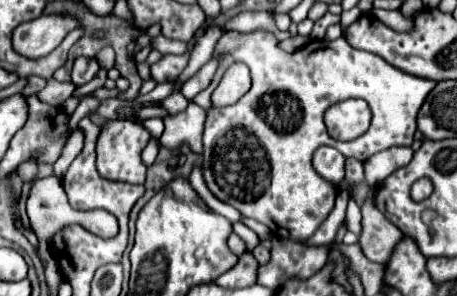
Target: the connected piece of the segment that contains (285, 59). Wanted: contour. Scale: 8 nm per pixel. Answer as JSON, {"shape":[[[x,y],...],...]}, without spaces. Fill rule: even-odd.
{"shape":[[[254,30],[254,32],[226,32],[216,48],[214,56],[220,58],[218,70],[214,74],[212,84],[202,90],[192,102],[206,108],[206,126],[204,126],[204,180],[210,192],[234,206],[244,218],[254,218],[262,224],[266,224],[270,231],[282,238],[292,238],[296,242],[306,242],[316,228],[326,220],[330,210],[334,208],[336,200],[336,188],[328,184],[324,178],[320,178],[312,168],[312,154],[320,146],[332,146],[340,150],[346,158],[358,158],[368,160],[376,152],[388,150],[392,146],[406,146],[412,144],[414,132],[416,132],[416,116],[418,110],[428,96],[428,92],[436,86],[432,80],[424,80],[412,74],[406,74],[376,54],[356,50],[341,36],[338,40],[312,40],[306,48],[298,50],[296,54],[284,52],[278,46],[278,40],[268,30]],[[244,62],[252,72],[252,88],[238,100],[234,106],[226,108],[212,108],[210,96],[212,90],[218,86],[218,78],[222,72],[234,64]],[[348,98],[364,98],[372,110],[372,124],[366,134],[352,142],[338,142],[328,136],[326,126],[322,122],[322,116],[330,104],[336,104],[340,100]]]}

